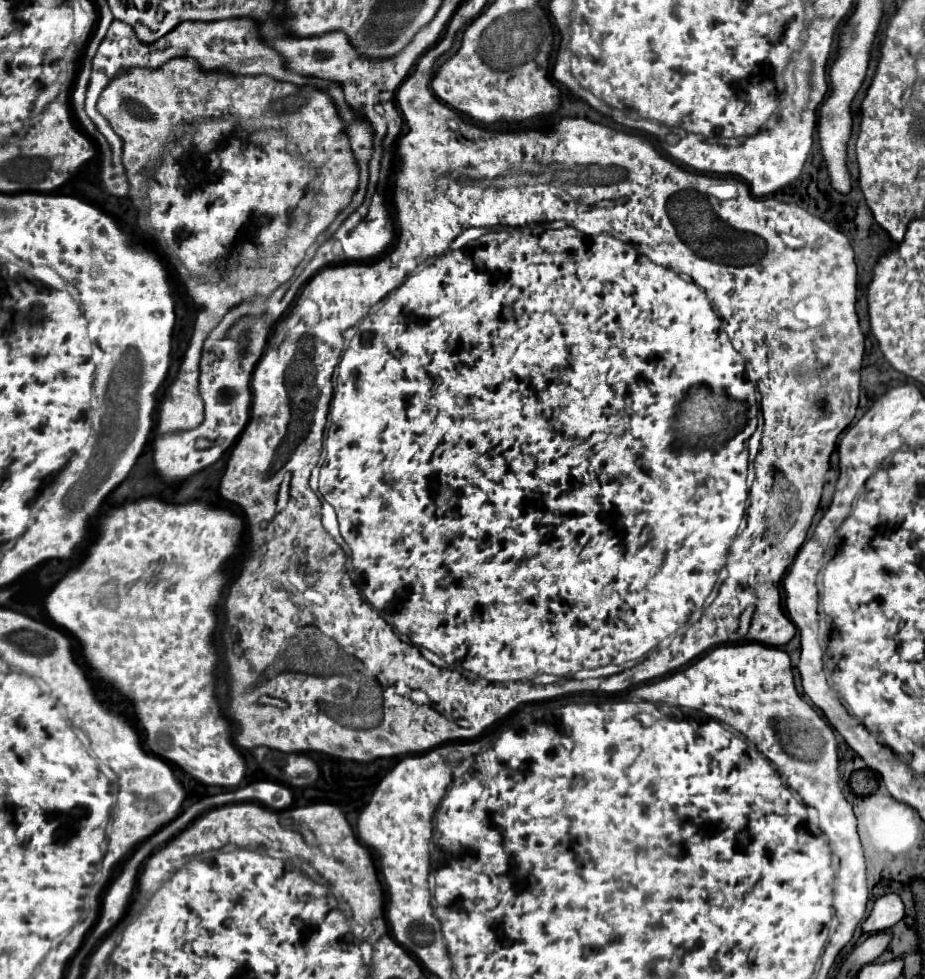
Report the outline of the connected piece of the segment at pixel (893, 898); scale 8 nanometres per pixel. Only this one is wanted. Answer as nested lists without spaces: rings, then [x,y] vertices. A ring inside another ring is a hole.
[[[889,893],[875,901],[871,915],[861,925],[861,931],[863,931],[863,935],[881,933],[881,931],[887,931],[889,927],[893,927],[895,923],[899,923],[901,919],[903,919],[901,897],[895,893]]]

